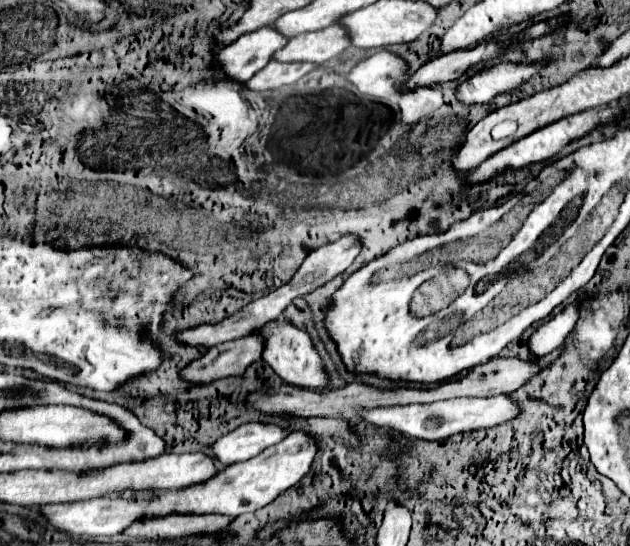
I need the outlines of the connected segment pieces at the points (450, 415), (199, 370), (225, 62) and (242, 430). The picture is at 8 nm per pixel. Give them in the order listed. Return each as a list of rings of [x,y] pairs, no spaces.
[[[496,394],[488,398],[452,398],[432,404],[410,404],[410,406],[396,406],[396,408],[378,408],[362,412],[360,418],[380,426],[382,430],[398,430],[412,438],[420,440],[444,440],[460,432],[492,428],[504,422],[510,422],[520,416],[520,404],[510,394]]]
[[[248,334],[238,340],[218,344],[210,348],[198,360],[192,360],[186,368],[178,372],[180,380],[188,384],[208,384],[220,378],[242,374],[252,362],[262,356],[262,338],[258,334]]]
[[[264,26],[262,30],[244,34],[230,46],[222,48],[218,54],[218,68],[226,78],[234,82],[250,80],[258,70],[262,70],[270,62],[270,54],[284,46],[288,40],[282,38],[272,26]]]
[[[250,422],[216,440],[212,444],[212,454],[222,464],[234,464],[258,456],[266,446],[278,444],[284,436],[288,436],[288,430],[272,424]]]

